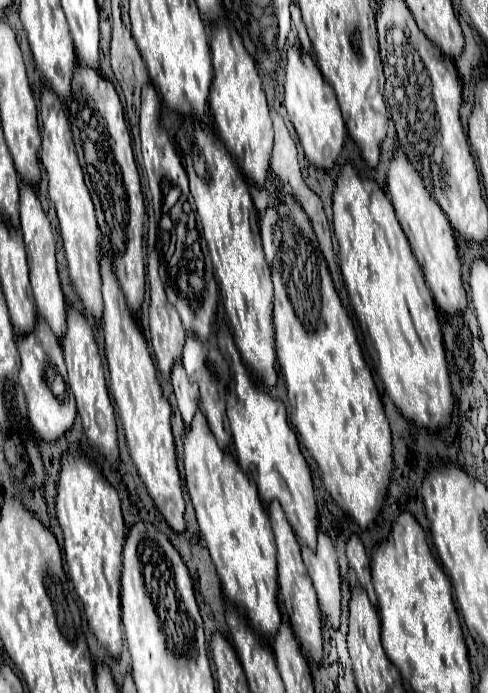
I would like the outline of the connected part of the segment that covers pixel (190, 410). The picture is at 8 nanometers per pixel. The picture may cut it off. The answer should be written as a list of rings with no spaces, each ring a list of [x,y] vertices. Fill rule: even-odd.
[[[177,361],[173,367],[171,383],[173,383],[173,391],[177,397],[177,405],[179,405],[183,423],[185,423],[185,427],[189,427],[195,411],[199,409],[199,391],[197,391],[197,385],[187,379],[187,373],[185,373],[181,361]]]

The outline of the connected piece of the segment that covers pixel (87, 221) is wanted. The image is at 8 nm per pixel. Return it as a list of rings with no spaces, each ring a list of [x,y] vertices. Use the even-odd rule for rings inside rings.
[[[45,87],[41,91],[41,121],[43,121],[43,145],[41,145],[41,161],[49,175],[49,197],[55,203],[61,239],[65,247],[67,267],[71,283],[83,303],[83,309],[89,311],[95,321],[101,321],[103,313],[103,299],[101,299],[101,275],[99,275],[99,227],[95,221],[95,207],[89,195],[89,189],[83,179],[83,171],[75,153],[71,127],[63,109],[61,99]]]

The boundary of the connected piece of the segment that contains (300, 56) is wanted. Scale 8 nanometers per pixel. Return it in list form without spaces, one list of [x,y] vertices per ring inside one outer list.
[[[295,45],[287,51],[283,105],[285,105],[287,115],[299,135],[299,143],[305,151],[305,157],[315,167],[331,169],[343,149],[347,129],[345,129],[341,111],[337,107],[337,97],[333,95],[333,87],[329,87],[329,83],[325,83],[325,79],[321,79],[321,71],[317,71],[313,57],[303,53],[299,45]]]

